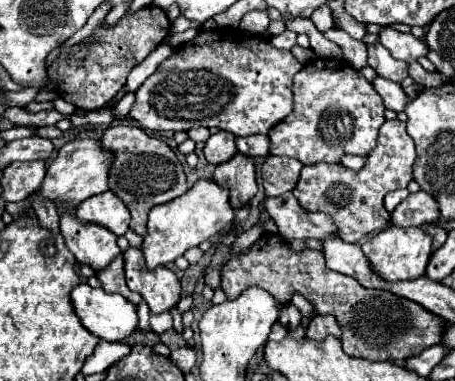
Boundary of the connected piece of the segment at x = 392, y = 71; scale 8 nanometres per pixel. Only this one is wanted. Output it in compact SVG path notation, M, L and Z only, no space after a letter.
M369 44L367 46L367 52L369 52L369 66L381 76L381 78L387 78L391 82L397 82L401 84L409 72L407 72L407 64L405 62L399 62L395 60L387 48L383 48L381 44Z

